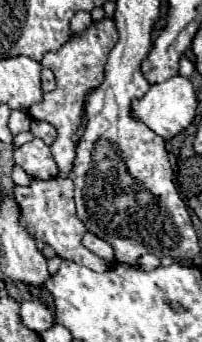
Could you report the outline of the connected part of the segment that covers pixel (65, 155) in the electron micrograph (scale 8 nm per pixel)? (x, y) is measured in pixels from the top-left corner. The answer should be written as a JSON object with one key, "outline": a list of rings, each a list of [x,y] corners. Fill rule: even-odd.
{"outline":[[[104,18],[99,22],[93,22],[83,36],[73,36],[65,46],[61,46],[57,52],[49,52],[43,56],[41,64],[47,66],[55,78],[57,78],[57,88],[53,92],[47,92],[39,104],[31,108],[31,116],[35,120],[45,120],[57,130],[57,138],[51,146],[51,154],[57,162],[59,168],[59,178],[69,178],[73,158],[75,158],[75,142],[73,134],[81,126],[83,118],[83,104],[85,98],[91,90],[95,90],[103,82],[103,66],[107,62],[107,56],[111,48],[117,42],[117,29],[115,22],[109,18]]]}

